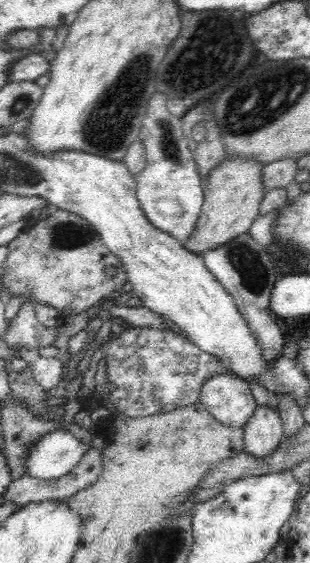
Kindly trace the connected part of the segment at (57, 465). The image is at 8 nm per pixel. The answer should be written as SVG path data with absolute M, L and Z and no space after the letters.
M56 428L28 445L24 473L40 480L61 478L78 465L88 448L70 430Z

